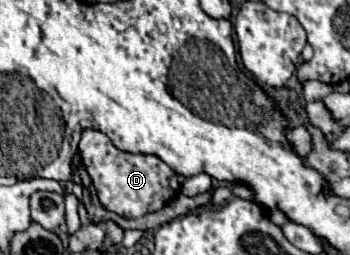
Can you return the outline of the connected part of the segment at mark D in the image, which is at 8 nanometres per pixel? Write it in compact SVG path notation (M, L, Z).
M84 131L78 145L78 153L82 157L84 169L92 179L100 203L108 211L114 211L124 219L136 219L146 213L158 211L180 191L178 175L162 159L158 159L156 155L132 155L120 151L100 131Z

